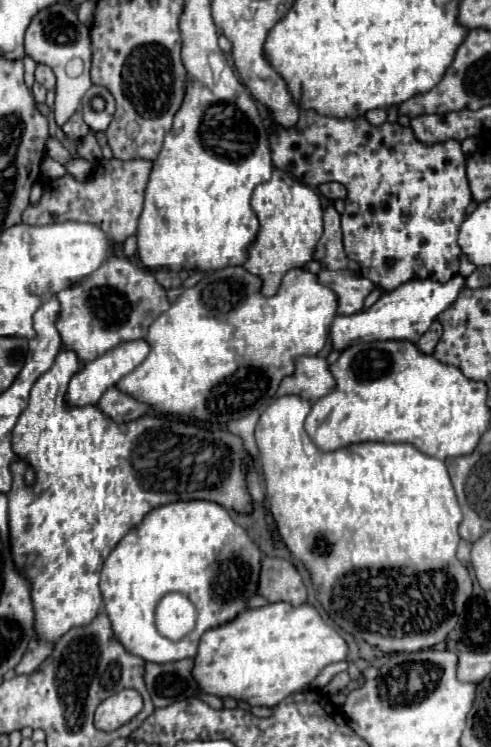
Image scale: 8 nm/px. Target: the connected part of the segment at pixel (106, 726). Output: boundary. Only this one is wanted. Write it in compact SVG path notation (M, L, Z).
M124 689L106 701L102 701L96 709L96 727L104 731L114 731L128 723L142 709L142 697L136 689Z

